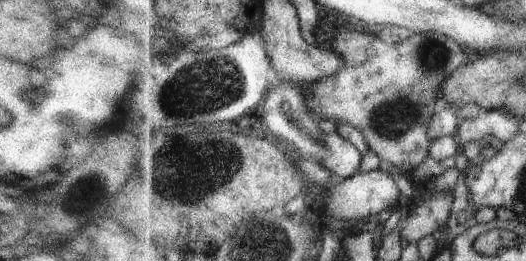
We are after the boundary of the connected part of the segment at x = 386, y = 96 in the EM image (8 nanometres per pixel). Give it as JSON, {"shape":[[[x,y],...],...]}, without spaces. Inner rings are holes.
{"shape":[[[343,31],[337,39],[329,42],[329,49],[344,59],[345,66],[313,84],[310,110],[323,119],[356,127],[378,160],[396,165],[402,169],[401,175],[412,179],[420,163],[428,157],[428,127],[441,107],[439,99],[443,96],[440,95],[440,87],[444,85],[445,78],[470,62],[467,54],[454,39],[434,31],[414,33],[401,43],[386,42],[371,32]]]}

